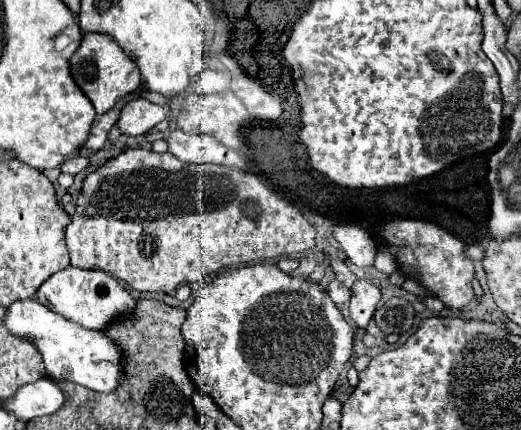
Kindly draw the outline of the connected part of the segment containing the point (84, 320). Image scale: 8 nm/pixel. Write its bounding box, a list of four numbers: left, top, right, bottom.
[36,266,136,330]

